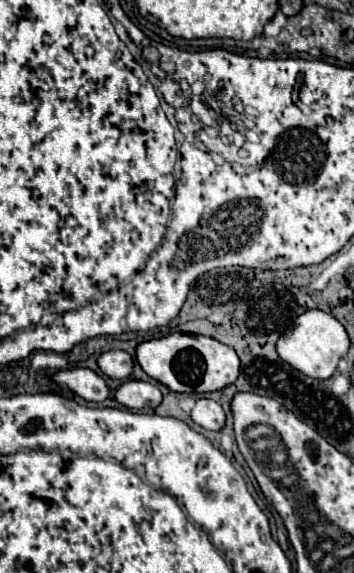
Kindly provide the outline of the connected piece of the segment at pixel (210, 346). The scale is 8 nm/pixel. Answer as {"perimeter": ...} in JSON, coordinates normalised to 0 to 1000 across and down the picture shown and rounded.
{"perimeter":[[[483,581],[455,592],[421,592],[387,602],[381,623],[398,644],[421,658],[460,668],[483,682],[506,682],[506,686],[613,682],[613,679],[630,679],[636,672],[653,672],[675,654],[669,616],[653,606],[630,602],[624,595],[602,588],[573,588],[573,585]]]}

